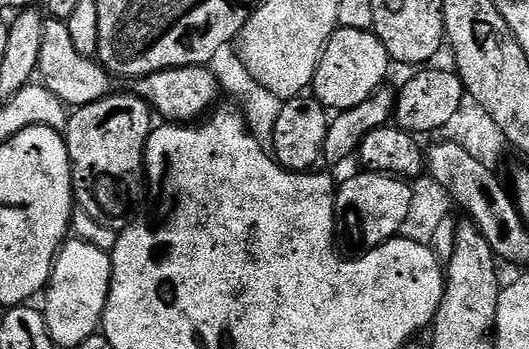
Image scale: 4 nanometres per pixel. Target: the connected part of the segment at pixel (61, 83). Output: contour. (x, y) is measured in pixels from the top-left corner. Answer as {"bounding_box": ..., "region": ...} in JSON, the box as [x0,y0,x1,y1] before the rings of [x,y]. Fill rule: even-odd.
{"bounding_box":[37,21,112,109],"region":[[[64,21],[47,22],[44,29],[44,45],[40,49],[40,61],[37,74],[43,87],[49,89],[67,108],[77,109],[105,99],[111,94],[112,76],[97,58],[76,53],[76,45],[68,33],[68,25]]]}

